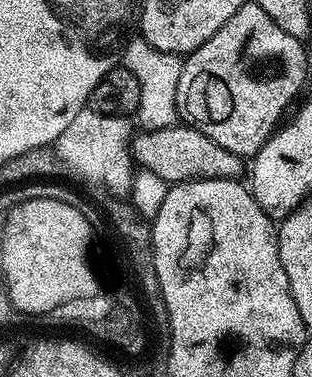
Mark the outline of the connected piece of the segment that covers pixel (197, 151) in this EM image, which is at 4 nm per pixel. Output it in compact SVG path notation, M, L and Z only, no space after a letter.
M175 123L161 130L143 130L137 132L131 138L132 160L141 170L148 170L167 183L179 183L182 181L195 181L197 177L206 179L236 179L241 176L240 172L245 172L245 158L234 155L234 151L226 151L226 147L218 147L214 139L202 135L202 131L192 128L187 123Z

